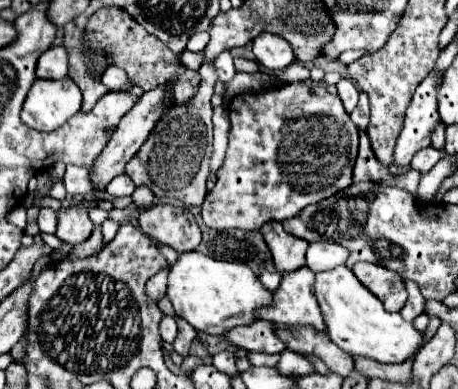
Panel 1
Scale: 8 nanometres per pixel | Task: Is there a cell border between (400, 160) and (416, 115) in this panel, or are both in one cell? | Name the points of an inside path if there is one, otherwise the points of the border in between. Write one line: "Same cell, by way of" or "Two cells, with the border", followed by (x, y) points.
Same cell, by way of (405, 140)

